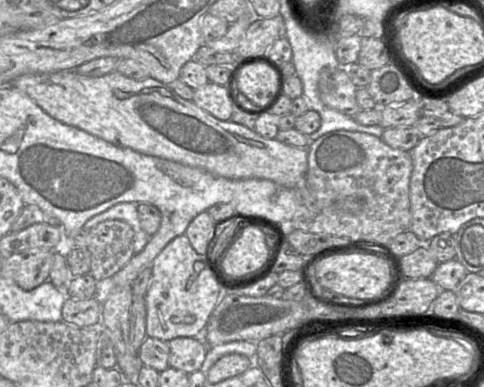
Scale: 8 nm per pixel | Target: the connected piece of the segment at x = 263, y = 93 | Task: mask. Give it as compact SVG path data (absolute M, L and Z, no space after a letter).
M257 62L245 66L239 72L237 85L252 103L265 106L276 93L278 77L269 65Z

